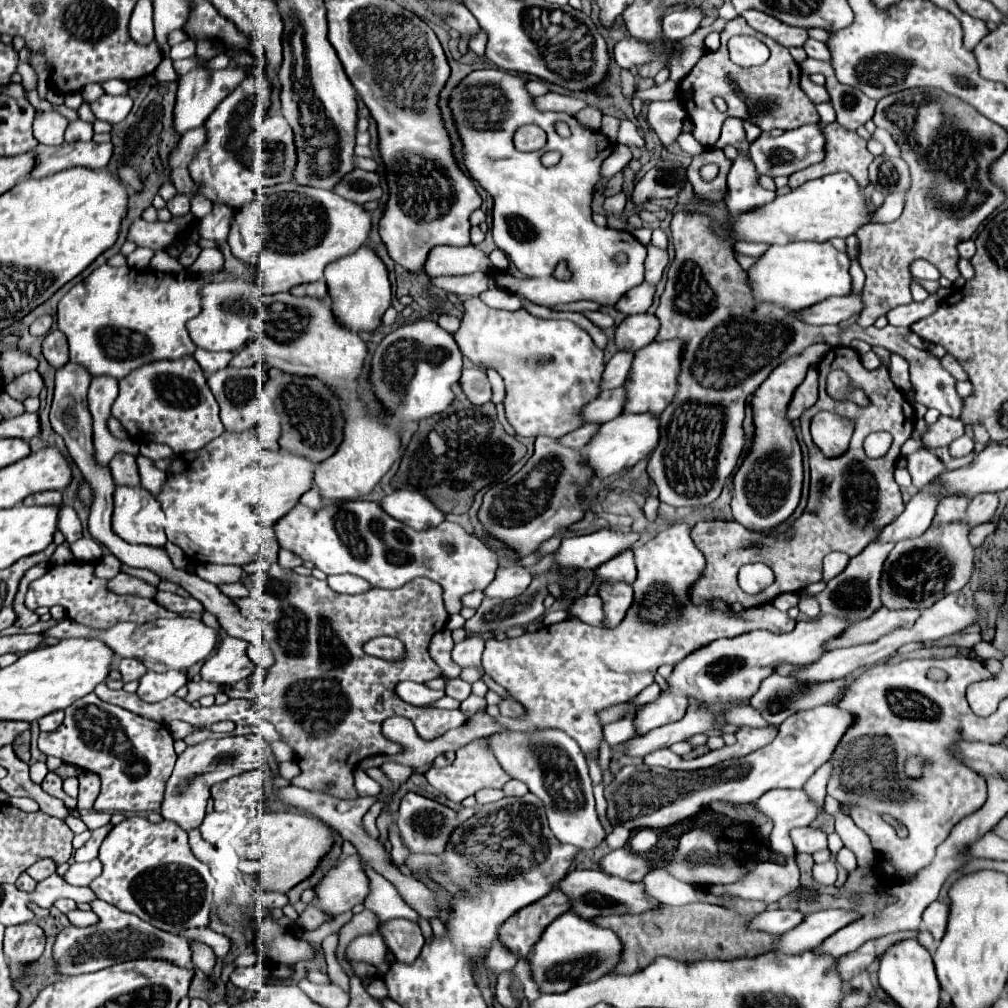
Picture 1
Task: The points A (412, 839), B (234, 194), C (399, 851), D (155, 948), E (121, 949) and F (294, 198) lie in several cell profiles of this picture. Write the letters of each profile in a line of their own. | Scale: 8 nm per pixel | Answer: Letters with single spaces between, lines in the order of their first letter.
A
B
C
D E
F

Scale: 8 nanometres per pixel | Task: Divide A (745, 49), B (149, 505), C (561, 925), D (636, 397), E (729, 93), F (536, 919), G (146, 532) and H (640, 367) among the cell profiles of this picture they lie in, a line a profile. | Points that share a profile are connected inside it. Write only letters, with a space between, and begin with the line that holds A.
A
B G
C
D H
E
F

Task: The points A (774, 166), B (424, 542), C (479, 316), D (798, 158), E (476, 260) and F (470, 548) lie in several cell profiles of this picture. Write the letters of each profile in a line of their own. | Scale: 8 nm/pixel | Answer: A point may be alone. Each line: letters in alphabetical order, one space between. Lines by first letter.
A D
B F
C
E

